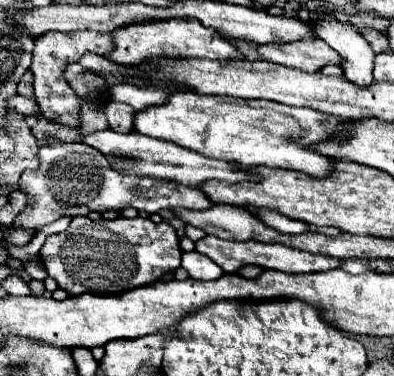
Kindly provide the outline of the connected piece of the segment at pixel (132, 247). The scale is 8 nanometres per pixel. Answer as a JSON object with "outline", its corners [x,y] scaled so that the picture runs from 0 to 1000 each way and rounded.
{"outline":[[[188,577],[168,614],[127,625],[102,689],[122,731],[173,785],[310,779],[401,747],[421,721],[457,710],[457,652],[426,593],[391,593],[371,577],[228,582]]]}

